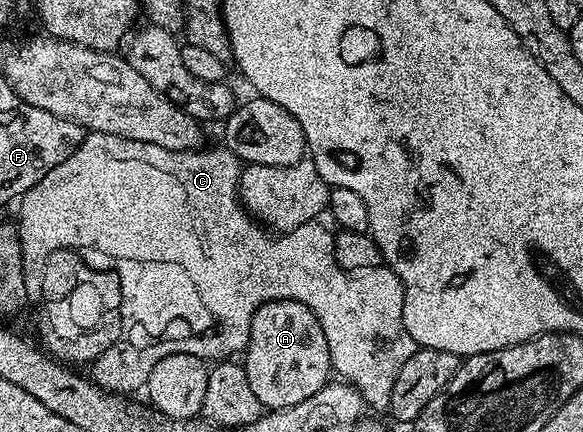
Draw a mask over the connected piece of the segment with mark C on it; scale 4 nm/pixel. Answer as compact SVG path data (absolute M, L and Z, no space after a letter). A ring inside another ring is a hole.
M88 132L77 151L73 151L65 163L57 163L57 167L53 167L53 171L42 177L18 202L17 224L23 257L37 251L37 257L41 259L41 249L45 251L41 241L49 239L50 253L53 247L71 249L87 273L109 275L117 281L117 307L111 309L111 315L109 311L105 315L117 317L117 335L107 347L103 347L104 353L89 365L95 384L100 389L124 395L134 394L134 389L142 390L153 367L157 367L161 359L179 353L179 345L161 343L181 343L181 339L195 339L195 333L207 333L207 329L211 329L207 307L217 315L215 325L219 325L221 319L225 327L221 333L195 339L195 357L227 359L235 355L231 353L242 354L246 350L257 307L270 301L303 301L309 311L319 317L325 331L332 370L346 384L354 385L368 410L376 409L386 414L397 374L417 348L413 335L409 335L403 326L404 287L397 274L392 269L380 267L366 270L365 275L348 275L335 262L332 230L319 225L318 220L305 223L292 233L272 235L252 218L239 200L239 158L226 147L207 148L169 151L157 147L157 143ZM132 257L175 257L179 265L187 265L191 277L173 265L151 263L144 267L139 261L131 261ZM123 293L135 293L135 297L131 297L131 309L125 309L127 317L123 315ZM139 317L141 329L131 329L135 335L129 339L129 345L123 346L123 341L127 341L127 327L131 327L133 321L139 323Z

